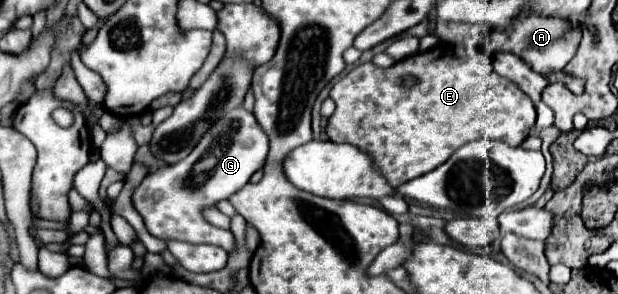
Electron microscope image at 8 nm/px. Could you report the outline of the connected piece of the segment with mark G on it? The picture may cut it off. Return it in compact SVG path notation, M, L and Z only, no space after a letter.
M244 107L230 109L220 119L216 119L216 123L212 123L212 127L204 133L200 143L192 149L192 153L184 161L147 174L144 181L134 191L132 203L138 209L138 213L144 217L148 231L164 241L166 239L184 239L188 243L212 243L222 249L236 249L236 239L234 239L232 231L218 229L218 227L210 225L208 221L204 221L202 207L210 207L220 199L228 199L236 189L244 187L250 181L250 177L258 169L264 167L266 155L268 155L268 137L264 135L262 127L256 123L256 117L250 111L246 111Z

